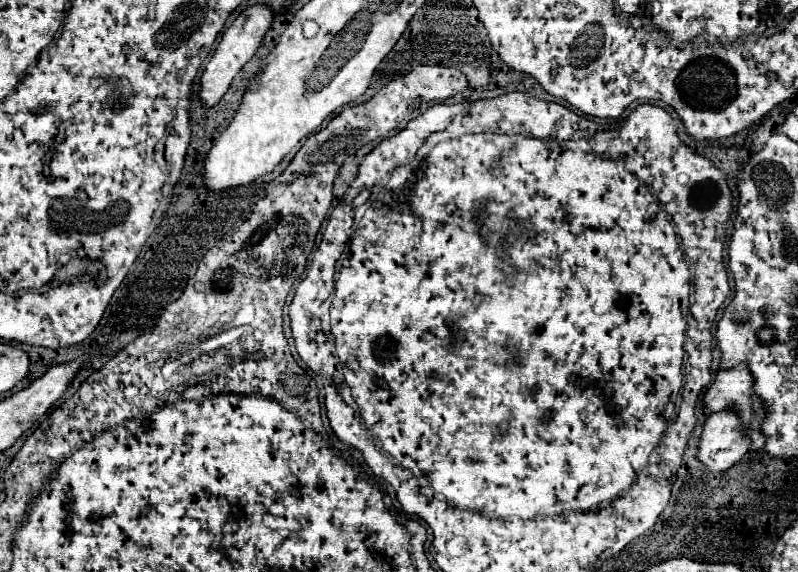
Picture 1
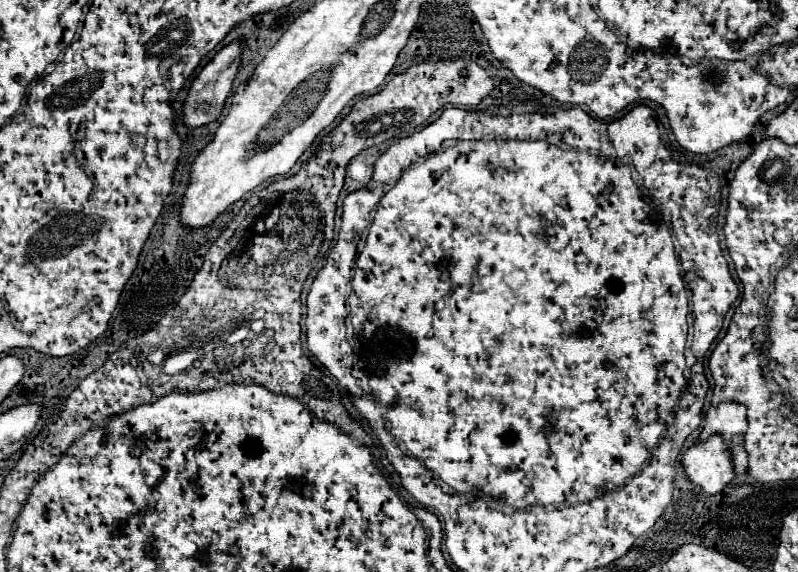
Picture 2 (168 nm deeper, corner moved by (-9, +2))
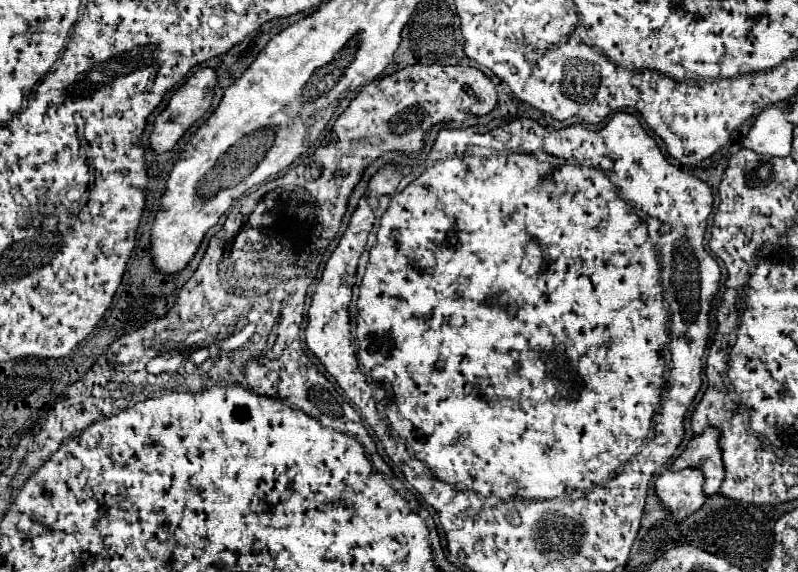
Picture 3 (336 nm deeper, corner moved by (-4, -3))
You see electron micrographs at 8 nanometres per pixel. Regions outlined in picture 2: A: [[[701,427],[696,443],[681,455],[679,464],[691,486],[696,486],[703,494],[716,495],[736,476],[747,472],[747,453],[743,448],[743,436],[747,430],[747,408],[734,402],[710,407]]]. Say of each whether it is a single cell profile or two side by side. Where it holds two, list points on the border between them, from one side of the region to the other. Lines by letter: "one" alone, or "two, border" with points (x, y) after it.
A: two, border (696, 442), (703, 442), (709, 437), (718, 436), (726, 448), (735, 476)

